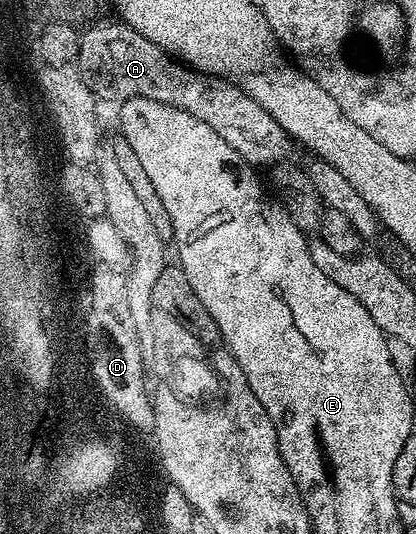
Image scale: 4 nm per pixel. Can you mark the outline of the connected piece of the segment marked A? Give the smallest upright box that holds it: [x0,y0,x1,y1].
[79,20,291,167]

